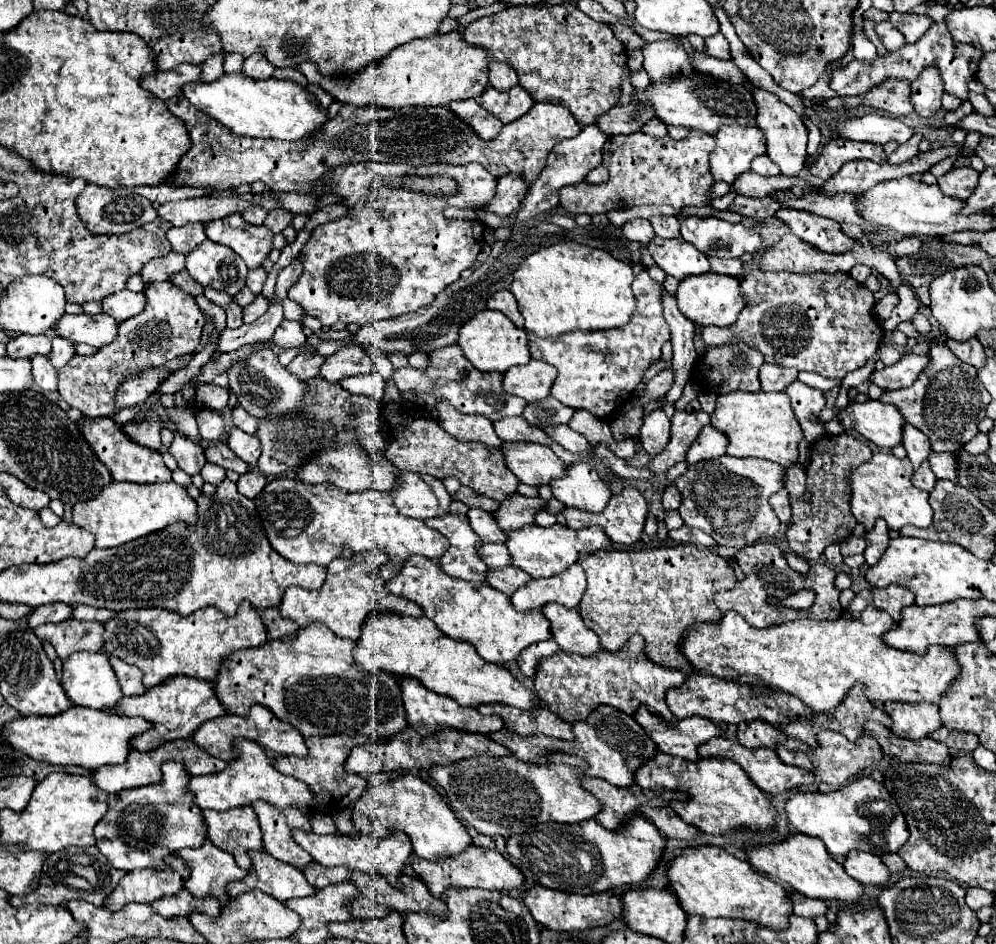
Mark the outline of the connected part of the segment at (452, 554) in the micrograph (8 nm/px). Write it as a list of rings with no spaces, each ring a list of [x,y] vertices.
[[[445,514],[445,516],[429,518],[423,522],[425,526],[441,532],[451,544],[449,550],[439,560],[441,568],[447,574],[451,574],[453,578],[485,582],[485,574],[489,568],[485,566],[485,562],[481,562],[475,550],[481,544],[481,540],[477,538],[477,534],[473,534],[467,516]]]

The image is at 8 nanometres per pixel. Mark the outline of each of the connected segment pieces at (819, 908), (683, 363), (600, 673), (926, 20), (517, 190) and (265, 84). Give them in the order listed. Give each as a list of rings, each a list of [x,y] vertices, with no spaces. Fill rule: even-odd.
[[[791,892],[789,894],[789,902],[793,906],[793,914],[803,916],[803,918],[815,918],[819,914],[825,914],[825,910],[827,910],[827,904],[825,902],[807,898],[807,896],[799,894],[799,892]]]
[[[663,288],[661,296],[663,296],[663,314],[665,314],[665,320],[671,328],[671,342],[673,342],[671,370],[675,372],[675,382],[663,400],[663,404],[665,404],[665,402],[677,402],[681,398],[683,388],[685,388],[687,380],[691,378],[693,364],[697,360],[697,352],[693,348],[693,330],[695,330],[693,322],[687,322],[687,318],[679,312],[677,300],[673,294],[669,294]]]
[[[639,634],[631,636],[629,642],[617,652],[597,652],[593,656],[579,656],[559,650],[553,656],[541,658],[535,674],[535,694],[541,702],[559,714],[567,722],[587,718],[587,714],[597,708],[597,704],[609,704],[625,714],[633,714],[637,706],[647,706],[663,722],[677,722],[671,710],[665,706],[665,690],[681,686],[687,672],[667,668],[651,662],[643,652],[643,638]]]
[[[891,12],[889,20],[897,30],[901,30],[907,44],[917,42],[925,34],[925,30],[929,30],[929,26],[933,24],[929,16],[915,16],[915,14],[901,14],[901,12]]]
[[[501,176],[499,184],[497,184],[497,196],[493,200],[493,204],[497,202],[497,208],[489,208],[489,212],[495,212],[499,216],[509,216],[515,214],[517,208],[521,208],[523,198],[527,196],[529,184],[525,182],[525,178],[521,176]]]
[[[223,74],[213,82],[189,82],[183,86],[183,96],[197,110],[209,114],[233,134],[251,138],[299,140],[313,134],[317,126],[327,122],[327,110],[307,100],[307,90],[293,80],[255,80],[243,74]]]

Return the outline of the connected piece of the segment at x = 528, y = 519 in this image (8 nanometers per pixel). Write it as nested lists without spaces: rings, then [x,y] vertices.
[[[511,494],[499,502],[499,508],[493,512],[493,518],[501,530],[517,530],[533,522],[537,510],[543,508],[541,498],[527,498],[521,494]]]

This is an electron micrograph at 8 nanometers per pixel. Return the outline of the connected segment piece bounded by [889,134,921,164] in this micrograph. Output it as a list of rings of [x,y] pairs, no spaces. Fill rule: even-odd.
[[[911,136],[911,140],[909,142],[905,142],[905,144],[901,144],[891,156],[889,156],[889,164],[901,164],[901,162],[905,162],[905,160],[909,160],[909,158],[913,158],[919,150],[917,150],[917,146],[919,146],[919,142],[921,142],[921,136]]]

